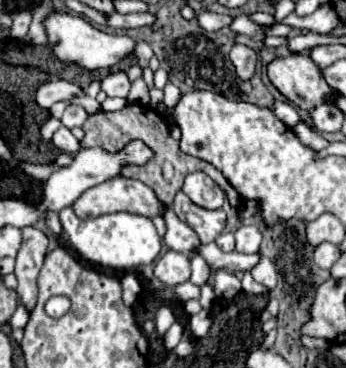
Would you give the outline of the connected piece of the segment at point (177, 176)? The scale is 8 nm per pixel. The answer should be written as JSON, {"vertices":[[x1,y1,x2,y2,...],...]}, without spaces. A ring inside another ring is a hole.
{"vertices":[[126,105,124,109,120,111,114,111,114,113,106,113,106,111,98,111,94,115,90,115,84,123,84,139,80,141,82,147,102,147,102,149,108,149,108,151,116,151,116,149,122,149,130,139,142,139,146,145,150,145,154,149,154,157,152,161,148,161,148,165,142,165,142,167,136,167,136,165,130,165,128,169,124,169,124,177,130,177,130,179,138,179,142,181,144,185,148,185,156,197,164,203,164,205,170,205,176,191,182,187,182,181,188,173,194,173,194,171,204,171,206,175,210,175,228,195,230,199,230,205,232,207,240,207,242,205,242,197,228,185,228,181,224,179,224,175,214,167,210,165,208,161,202,161,198,157,192,157,192,155,186,155,180,151,178,147,178,141,170,135,170,127,168,127,168,121,164,117,160,117,160,113,156,113,154,109,150,107,142,107,142,105]]}

